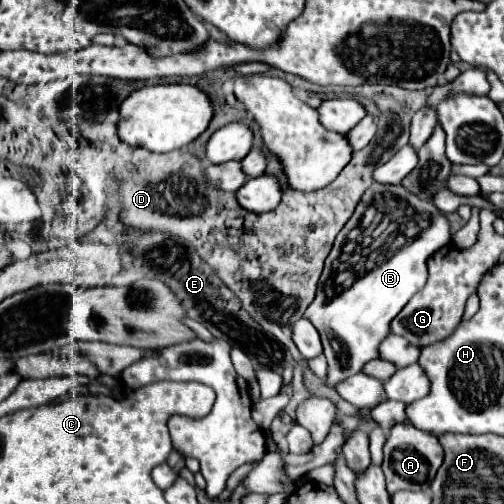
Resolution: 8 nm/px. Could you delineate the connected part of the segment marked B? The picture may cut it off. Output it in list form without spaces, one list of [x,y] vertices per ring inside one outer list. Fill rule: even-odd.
[[[374,182],[358,202],[352,218],[344,224],[336,242],[324,262],[324,272],[318,282],[318,292],[306,308],[308,318],[322,340],[324,356],[328,360],[326,384],[334,388],[336,382],[358,374],[368,360],[378,358],[378,344],[390,334],[388,322],[406,306],[406,302],[424,288],[428,280],[428,258],[450,242],[450,222],[432,202],[418,198],[404,190],[404,186],[386,186]]]

